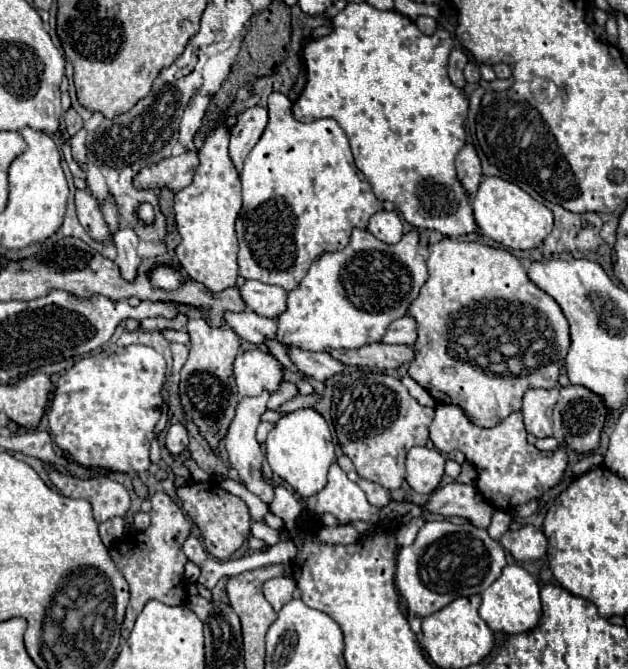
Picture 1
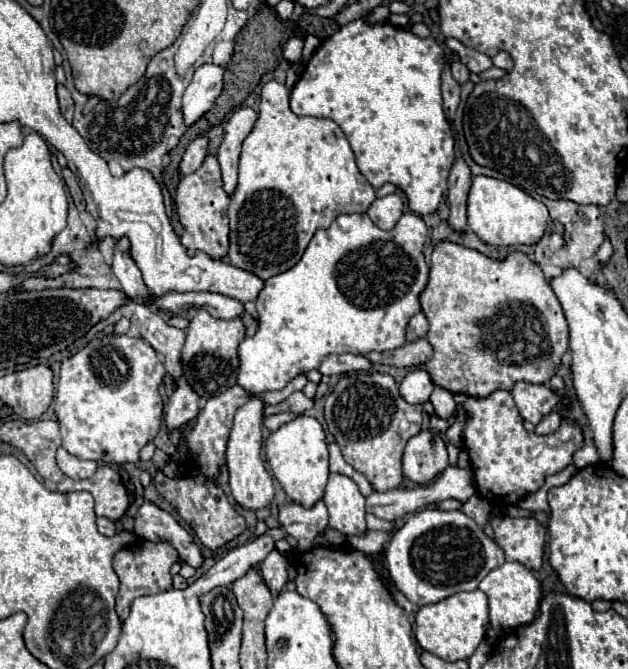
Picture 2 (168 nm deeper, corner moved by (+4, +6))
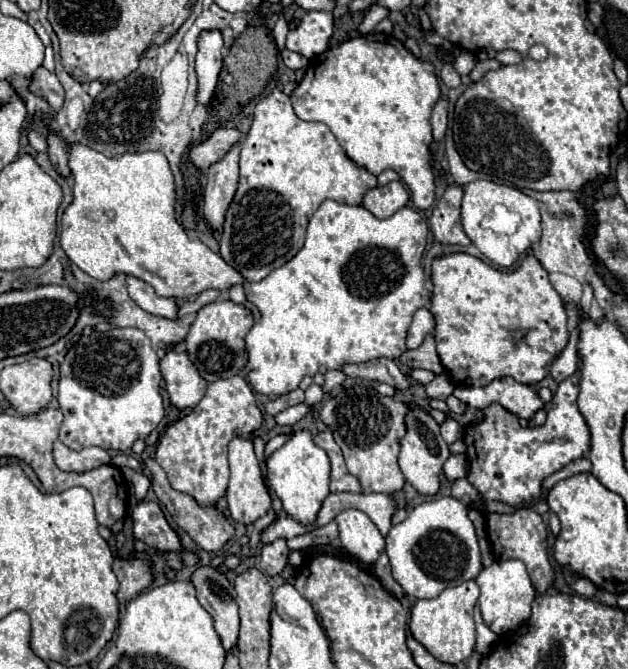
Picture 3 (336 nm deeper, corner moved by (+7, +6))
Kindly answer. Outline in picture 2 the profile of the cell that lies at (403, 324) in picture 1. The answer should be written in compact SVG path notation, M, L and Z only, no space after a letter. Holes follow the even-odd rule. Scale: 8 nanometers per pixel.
M418 312L416 316L410 318L408 322L408 328L406 328L406 340L412 342L412 340L418 340L418 338L424 338L428 332L428 320L422 312Z

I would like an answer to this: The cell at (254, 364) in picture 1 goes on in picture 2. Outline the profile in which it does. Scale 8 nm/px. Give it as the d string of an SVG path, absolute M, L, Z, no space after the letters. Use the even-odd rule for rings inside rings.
M342 214L338 216L332 226L328 230L318 230L314 234L314 238L310 240L302 260L278 274L278 276L272 276L270 280L266 280L266 288L260 292L258 300L256 300L256 308L258 308L258 314L260 314L260 326L258 326L258 332L252 336L252 338L244 338L238 346L238 358L240 358L240 370L238 370L238 386L242 386L246 392L250 392L252 396L254 394L262 394L266 390L282 390L292 378L296 378L298 374L302 374L304 370L312 370L312 368L318 368L318 364L324 360L324 356L328 354L344 354L344 352L350 352L350 354L368 354L372 350L394 350L398 346L402 346L406 340L404 340L404 332L406 332L406 324L408 320L420 312L420 302L418 302L418 296L420 292L426 288L426 282L428 282L428 264L424 260L424 242L428 238L428 228L424 224L424 220L418 216L418 214L402 214L402 218L398 220L398 224L384 232L380 230L378 226L372 224L372 220L368 218L368 214Z

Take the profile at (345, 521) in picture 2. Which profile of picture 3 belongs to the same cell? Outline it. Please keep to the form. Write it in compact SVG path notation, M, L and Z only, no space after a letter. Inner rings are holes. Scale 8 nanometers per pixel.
M345 510L337 518L339 540L343 548L363 564L375 564L385 550L385 538L377 526L359 510Z

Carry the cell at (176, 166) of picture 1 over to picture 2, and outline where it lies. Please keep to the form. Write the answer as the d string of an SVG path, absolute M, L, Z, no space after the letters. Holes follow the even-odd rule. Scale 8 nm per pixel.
M198 136L196 140L190 142L188 150L186 150L184 156L182 156L180 168L178 168L180 176L192 174L194 170L200 168L200 164L204 162L204 158L206 158L206 154L208 154L208 148L206 148L206 146L208 146L208 138L206 138L206 136Z

